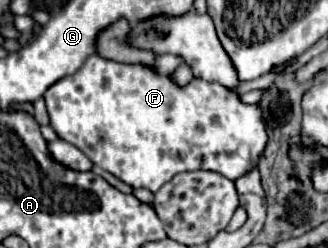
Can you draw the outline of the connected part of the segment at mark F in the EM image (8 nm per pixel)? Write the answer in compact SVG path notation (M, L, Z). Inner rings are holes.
M91 55L77 73L53 83L43 97L51 127L63 141L79 147L95 165L113 173L133 189L145 187L153 193L177 173L195 169L217 171L237 181L259 165L269 141L263 107L259 103L243 103L233 89L203 79L191 79L191 83L179 87L169 75L159 75L153 67L117 63L99 55Z

